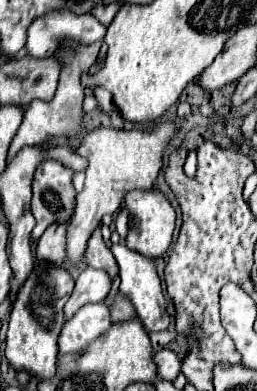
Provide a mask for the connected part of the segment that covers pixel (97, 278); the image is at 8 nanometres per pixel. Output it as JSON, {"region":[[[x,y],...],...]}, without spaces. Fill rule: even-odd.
{"region":[[[84,269],[78,279],[76,279],[76,287],[64,307],[66,319],[70,319],[82,305],[86,303],[100,303],[106,299],[106,295],[110,293],[110,277],[100,271],[100,269]]]}

